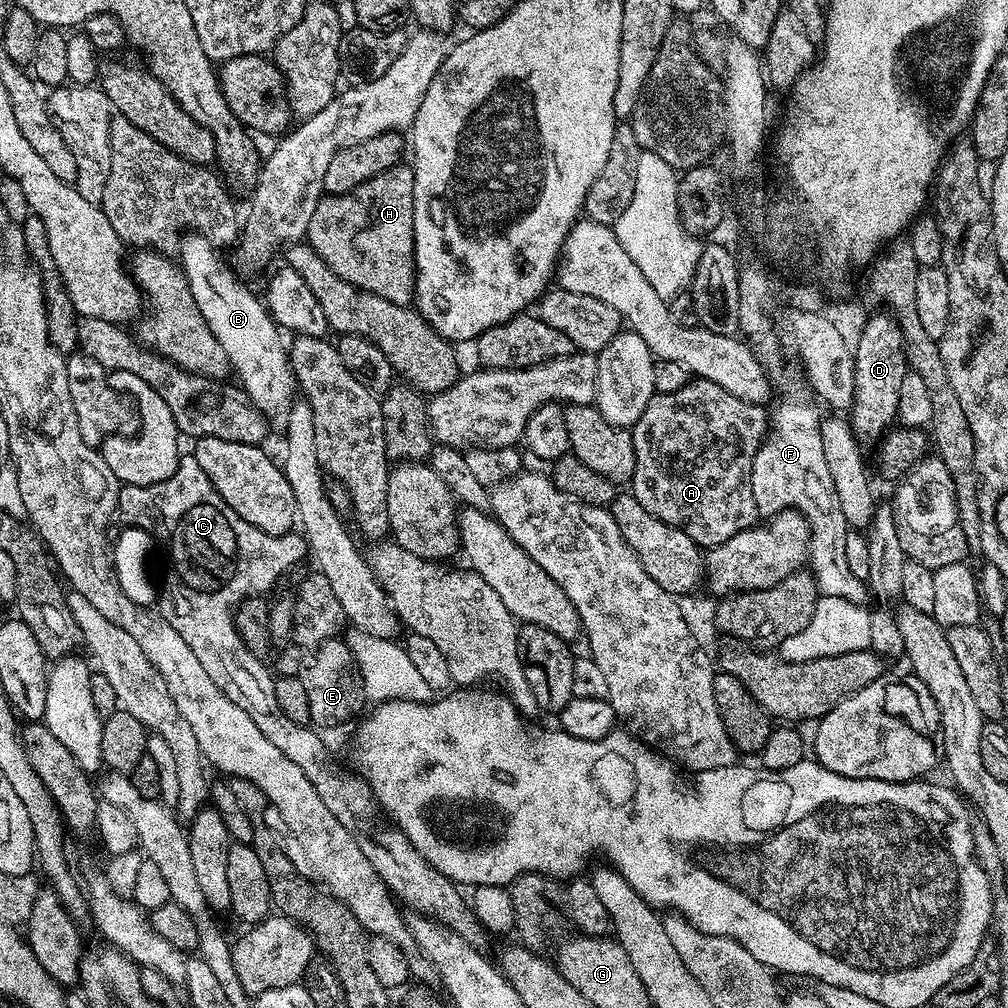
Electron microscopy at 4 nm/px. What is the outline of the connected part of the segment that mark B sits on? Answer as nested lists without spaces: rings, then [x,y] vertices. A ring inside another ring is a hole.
[[[192,234],[189,237],[188,241],[185,239],[179,245],[178,253],[180,252],[180,256],[178,255],[178,260],[183,267],[184,277],[188,280],[190,294],[194,294],[194,302],[198,302],[198,310],[202,310],[202,316],[206,318],[206,324],[210,326],[214,338],[218,338],[218,342],[222,342],[222,348],[226,350],[229,365],[234,369],[234,372],[240,375],[240,380],[238,379],[239,387],[244,389],[246,395],[252,400],[252,404],[258,406],[258,410],[262,410],[262,414],[267,418],[273,429],[283,430],[288,427],[288,415],[297,399],[298,385],[296,376],[292,373],[290,352],[286,347],[286,340],[284,344],[283,338],[280,337],[282,329],[273,320],[265,301],[261,297],[259,300],[239,280],[241,277],[234,271],[233,265],[229,261],[228,265],[216,253],[219,252],[217,245],[210,243],[205,236],[199,234]]]

